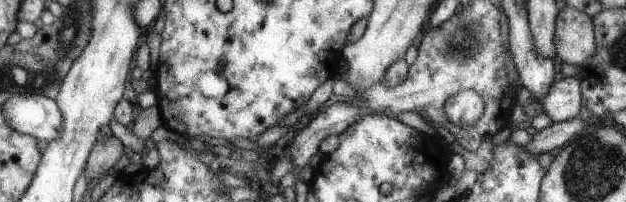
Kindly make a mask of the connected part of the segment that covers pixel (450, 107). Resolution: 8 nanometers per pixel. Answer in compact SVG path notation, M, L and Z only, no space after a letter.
M473 89L460 90L445 102L446 119L460 127L473 127L484 113L484 102Z

